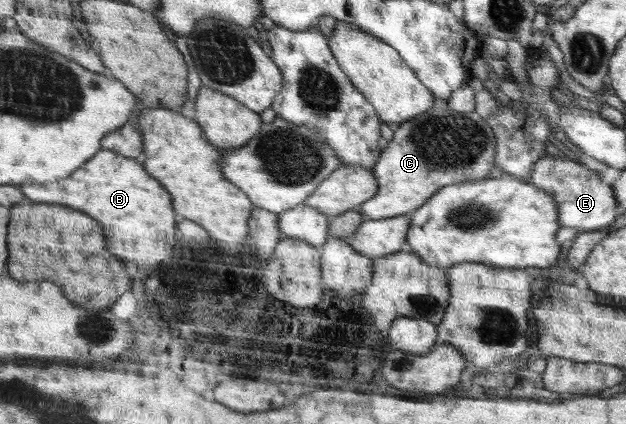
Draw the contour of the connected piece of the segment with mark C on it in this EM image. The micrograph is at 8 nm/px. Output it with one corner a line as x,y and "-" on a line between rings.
439,103
423,115
406,120
394,129
393,139
382,151
381,158
372,166
379,181
379,191
367,203
359,206
357,211
371,220
416,211
444,187
494,177
497,174
496,154
496,135
485,119
475,111
471,114
459,113

